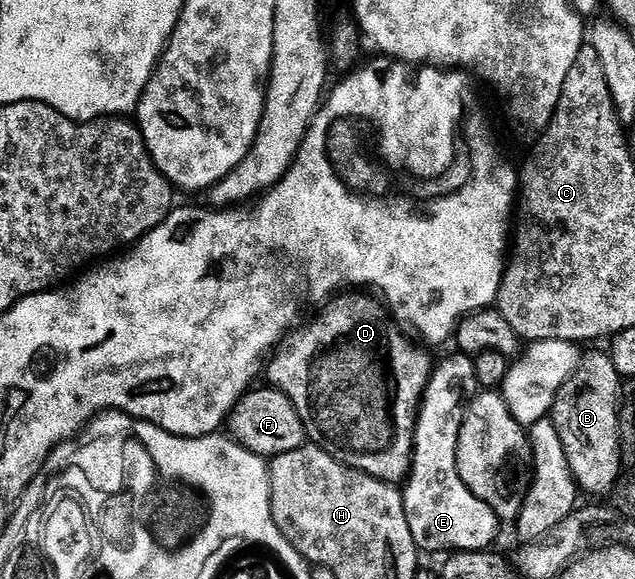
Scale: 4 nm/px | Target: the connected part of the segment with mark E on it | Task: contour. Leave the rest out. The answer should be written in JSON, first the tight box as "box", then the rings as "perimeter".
{"box":[402,425,501,553],"perimeter":[[[423,425],[416,426],[415,438],[419,440],[415,445],[415,453],[411,460],[411,474],[405,480],[405,486],[402,488],[403,504],[405,505],[405,517],[409,521],[409,533],[413,533],[413,541],[420,552],[427,551],[447,551],[446,553],[458,553],[460,551],[486,551],[492,545],[491,542],[499,535],[501,521],[461,481],[461,473],[455,464],[454,454],[450,450],[442,451],[439,447],[426,447],[423,444],[423,438],[427,431]]]}

